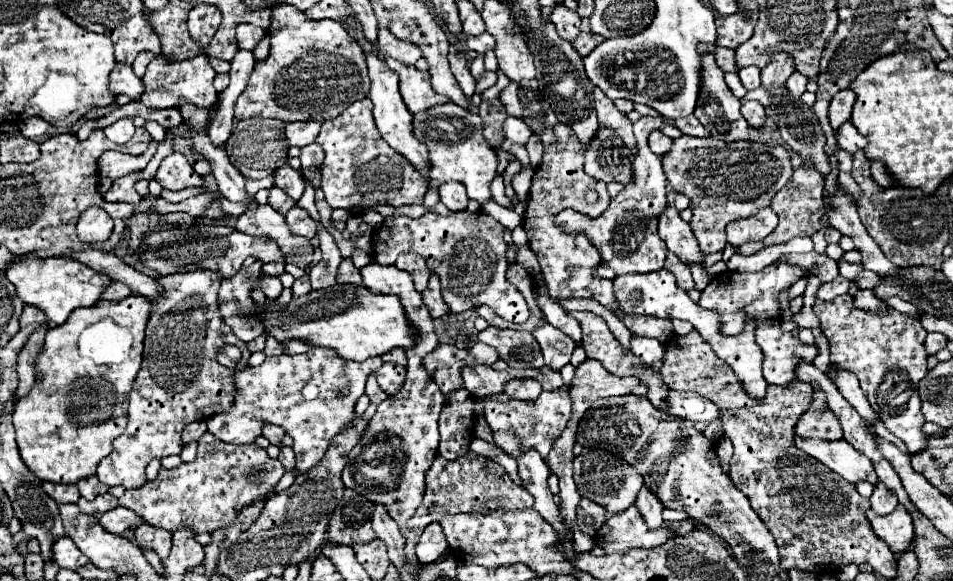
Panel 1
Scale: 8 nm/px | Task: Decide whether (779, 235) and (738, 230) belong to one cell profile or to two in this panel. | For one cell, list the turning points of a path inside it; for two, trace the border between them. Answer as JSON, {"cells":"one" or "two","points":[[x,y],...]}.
{"cells":"two","points":[[737,248],[745,243],[761,242],[767,235],[773,234],[773,231],[777,228],[779,218],[774,209],[769,207]]}

